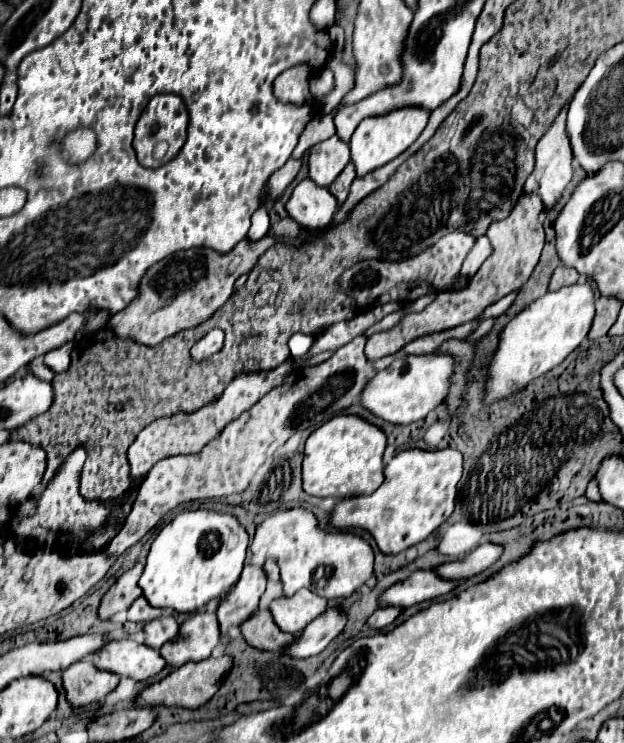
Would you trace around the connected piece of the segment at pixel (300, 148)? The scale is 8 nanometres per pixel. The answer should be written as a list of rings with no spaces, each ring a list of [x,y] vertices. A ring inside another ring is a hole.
[[[332,112],[332,114],[318,116],[318,118],[314,118],[314,120],[306,126],[306,130],[302,132],[302,136],[300,136],[300,140],[298,140],[298,146],[296,146],[294,152],[292,152],[292,158],[302,158],[302,154],[304,154],[306,150],[310,150],[314,144],[318,144],[318,142],[322,142],[322,140],[326,140],[326,138],[330,138],[330,136],[336,134],[332,116],[334,116],[334,112]]]

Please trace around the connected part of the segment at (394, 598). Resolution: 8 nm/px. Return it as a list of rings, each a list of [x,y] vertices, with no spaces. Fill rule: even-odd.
[[[418,570],[418,572],[412,572],[408,580],[390,586],[382,594],[382,602],[390,606],[410,608],[414,604],[444,596],[452,592],[458,584],[460,580],[444,580],[434,570]]]

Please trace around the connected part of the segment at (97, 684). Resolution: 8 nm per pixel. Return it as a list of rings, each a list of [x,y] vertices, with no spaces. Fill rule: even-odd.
[[[76,662],[62,672],[62,686],[72,708],[102,702],[118,686],[118,680],[116,674],[98,670],[90,662]]]

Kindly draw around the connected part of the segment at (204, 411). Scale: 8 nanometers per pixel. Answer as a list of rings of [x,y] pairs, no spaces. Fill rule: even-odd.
[[[292,358],[292,360],[284,362],[282,366],[270,370],[266,374],[264,372],[258,372],[258,374],[240,374],[240,376],[236,376],[228,384],[228,388],[224,390],[224,394],[216,402],[200,408],[198,412],[194,412],[194,414],[182,414],[180,412],[180,414],[170,416],[170,418],[158,418],[158,420],[154,420],[150,426],[146,426],[138,434],[138,438],[134,440],[134,444],[128,450],[132,478],[136,478],[136,482],[140,482],[140,478],[144,478],[158,460],[164,460],[168,456],[176,456],[176,454],[196,454],[196,452],[200,452],[212,438],[216,438],[222,432],[222,428],[228,422],[232,422],[234,418],[238,418],[244,410],[252,408],[256,400],[260,400],[264,394],[268,394],[268,390],[272,390],[274,386],[280,386],[286,380],[286,376],[294,368],[298,368],[300,362],[302,360]]]

